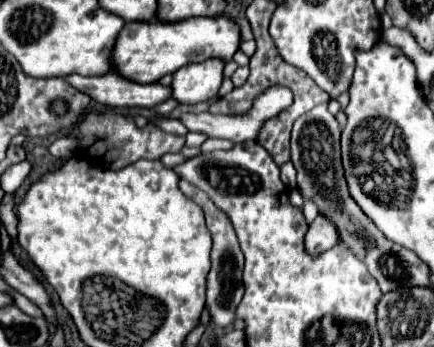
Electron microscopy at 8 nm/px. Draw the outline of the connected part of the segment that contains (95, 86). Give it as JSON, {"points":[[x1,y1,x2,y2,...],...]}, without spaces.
{"points":[[117,72,105,76,69,74,65,80,109,108,153,108,169,98,169,86,161,86,159,82,139,84]]}

